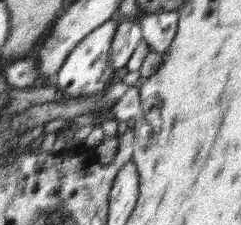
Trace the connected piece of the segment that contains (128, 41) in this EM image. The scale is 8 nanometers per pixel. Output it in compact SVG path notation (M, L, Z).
M129 17L124 22L119 23L113 37L108 66L114 70L126 67L142 39L141 24L138 20Z

